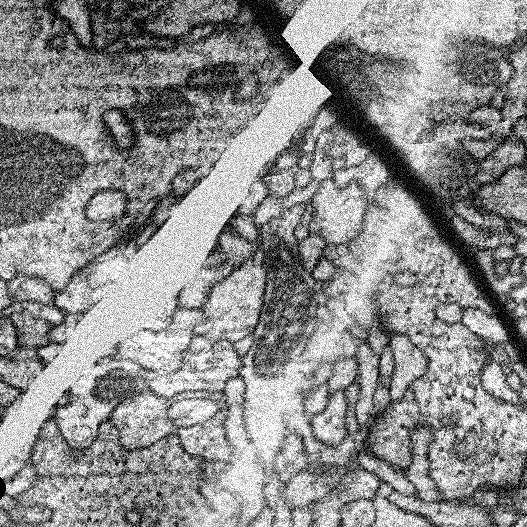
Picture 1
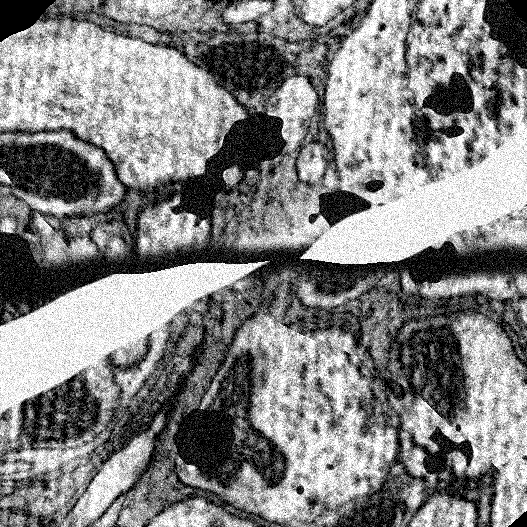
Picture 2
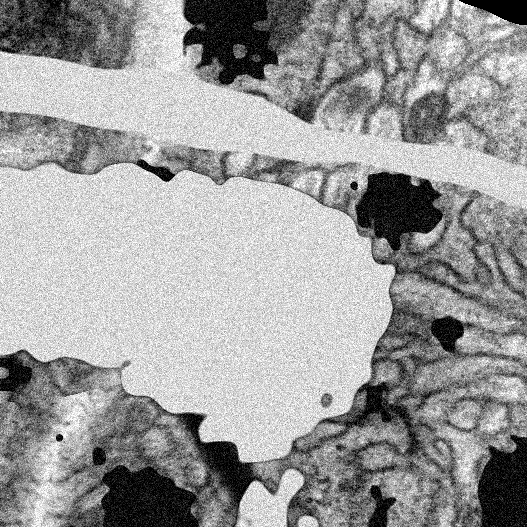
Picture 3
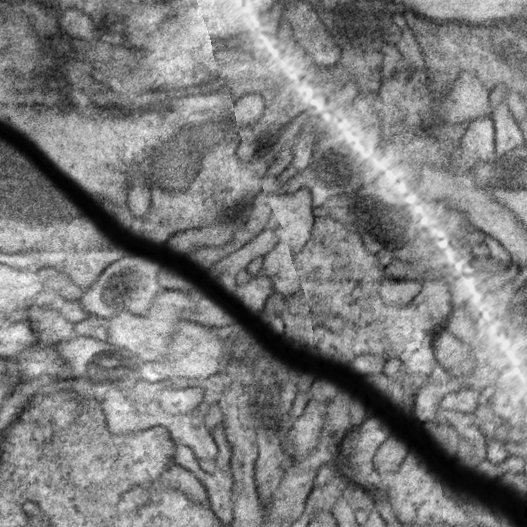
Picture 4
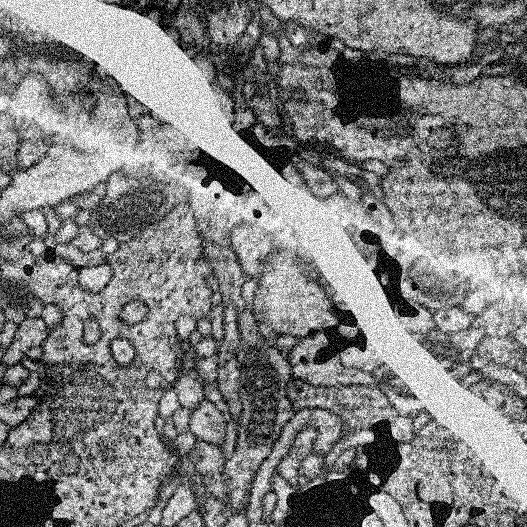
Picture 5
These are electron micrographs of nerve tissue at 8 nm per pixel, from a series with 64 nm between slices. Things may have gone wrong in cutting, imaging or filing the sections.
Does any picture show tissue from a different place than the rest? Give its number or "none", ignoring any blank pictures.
2

